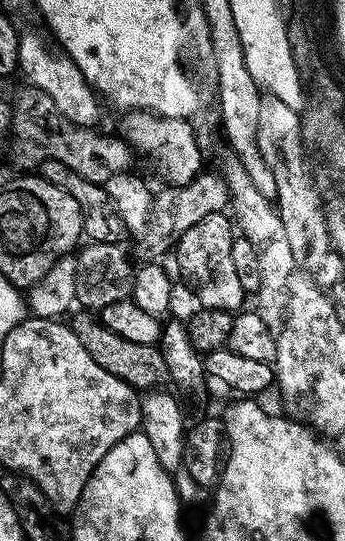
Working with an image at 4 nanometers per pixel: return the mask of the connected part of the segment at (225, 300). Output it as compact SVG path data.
M227 213L211 214L198 220L194 228L189 228L174 247L174 255L180 261L180 270L189 288L196 293L200 301L197 303L205 310L218 308L236 312L245 305L243 302L246 301L246 295L242 283L238 281L232 255L233 226L233 219Z

